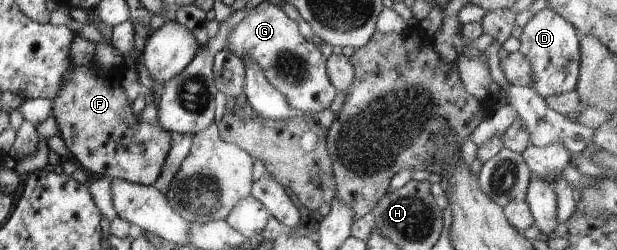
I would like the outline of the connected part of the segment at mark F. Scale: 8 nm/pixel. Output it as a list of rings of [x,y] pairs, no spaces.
[[[77,33],[69,46],[72,68],[63,76],[59,93],[51,101],[51,113],[56,119],[59,134],[62,136],[71,158],[80,168],[83,176],[101,175],[110,179],[130,181],[151,186],[159,177],[163,162],[171,145],[171,132],[161,126],[141,119],[138,111],[127,100],[125,91],[119,85],[121,75],[113,80],[112,70],[103,69],[96,62],[96,45]]]

